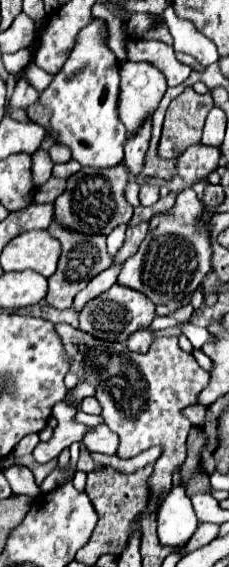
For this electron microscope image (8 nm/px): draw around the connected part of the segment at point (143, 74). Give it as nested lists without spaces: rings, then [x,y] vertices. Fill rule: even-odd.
[[[146,62],[120,64],[120,104],[118,116],[128,136],[148,120],[166,92],[164,74]]]

